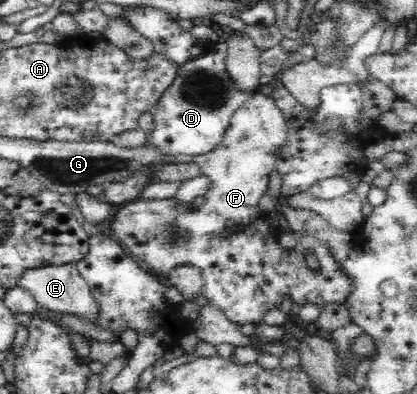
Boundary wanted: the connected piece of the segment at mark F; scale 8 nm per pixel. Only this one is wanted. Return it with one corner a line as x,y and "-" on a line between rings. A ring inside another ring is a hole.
259,92
247,97
247,101
235,110
227,131
221,143
209,153
195,156
193,161
199,165
199,173
209,177
211,188
207,189
204,200
198,206
191,208
175,198
141,199
123,204
110,221
111,237
134,260
142,264
155,276
165,279
174,267
179,265
194,265
201,270
205,288
204,295
211,304
222,309
229,321
242,326
245,323
259,323
267,311
280,307
281,302
290,295
292,303
302,306
305,303
327,305
341,303
351,293
351,278
343,270
341,262
335,260
329,246
319,238
307,232
300,233
293,249
287,250
279,243
278,225
273,214
263,212
259,208
261,199
271,187
270,173
275,169
281,147
286,142
289,126
283,110
271,97
-
312,249
319,267
310,269
305,262
303,253

